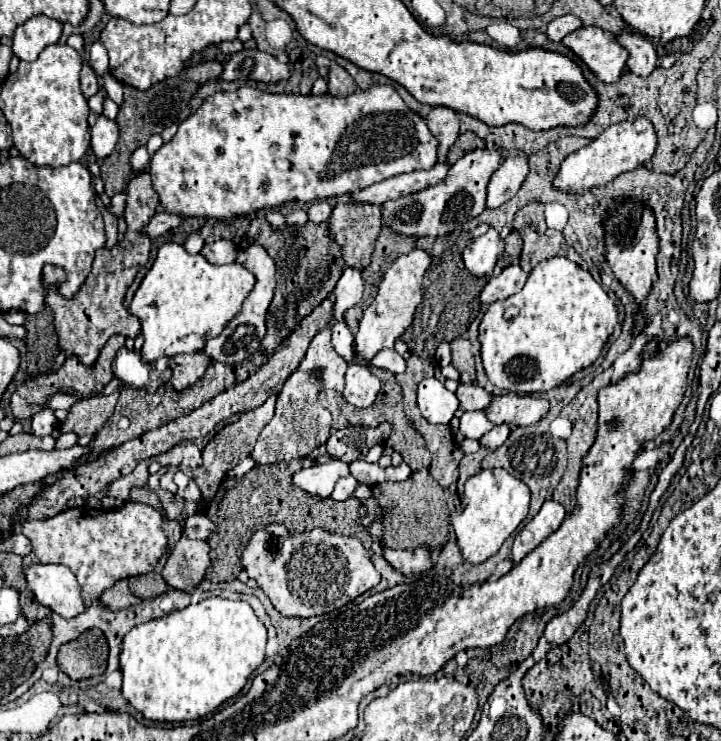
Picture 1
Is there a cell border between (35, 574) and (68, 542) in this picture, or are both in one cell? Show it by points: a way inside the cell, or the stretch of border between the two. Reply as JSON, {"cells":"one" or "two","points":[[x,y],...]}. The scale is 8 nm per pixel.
{"cells":"two","points":[[40,563],[59,563],[69,567],[72,573],[76,575],[81,592],[83,592],[84,603],[87,604]]}

